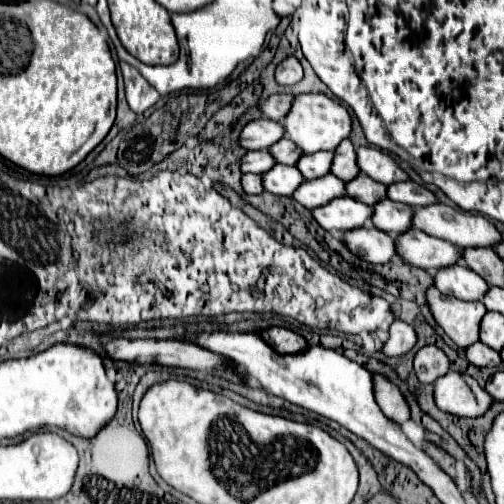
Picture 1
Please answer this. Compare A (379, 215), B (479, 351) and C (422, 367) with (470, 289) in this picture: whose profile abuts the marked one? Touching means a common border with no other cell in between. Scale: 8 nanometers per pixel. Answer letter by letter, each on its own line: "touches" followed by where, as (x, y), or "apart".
A: apart
B: apart
C: apart

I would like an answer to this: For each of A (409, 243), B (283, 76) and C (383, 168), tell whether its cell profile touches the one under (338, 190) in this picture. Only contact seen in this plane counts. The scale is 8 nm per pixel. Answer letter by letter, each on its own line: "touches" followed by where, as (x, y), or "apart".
A: apart
B: apart
C: apart

